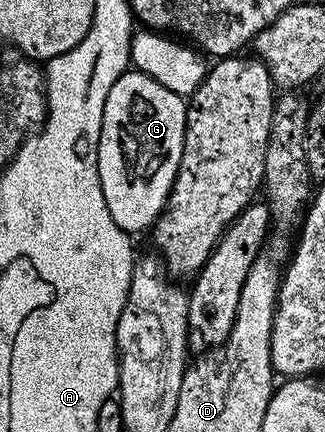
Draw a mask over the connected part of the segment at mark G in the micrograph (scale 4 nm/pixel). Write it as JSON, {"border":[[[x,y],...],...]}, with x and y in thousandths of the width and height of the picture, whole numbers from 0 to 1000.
{"border":[[[397,162],[372,171],[363,190],[351,190],[351,199],[338,199],[338,218],[326,218],[326,245],[314,255],[314,310],[302,329],[302,412],[314,421],[314,449],[326,449],[326,479],[338,486],[338,505],[351,505],[351,514],[363,514],[375,535],[397,542],[452,539],[492,502],[492,493],[505,488],[523,440],[535,431],[535,412],[548,403],[548,384],[560,375],[560,338],[572,319],[575,271],[578,243],[569,225],[545,218],[532,204],[498,199],[498,190],[462,181],[452,167]]]}

